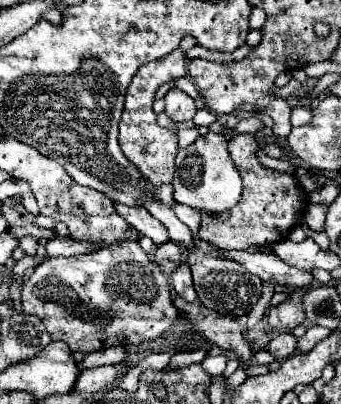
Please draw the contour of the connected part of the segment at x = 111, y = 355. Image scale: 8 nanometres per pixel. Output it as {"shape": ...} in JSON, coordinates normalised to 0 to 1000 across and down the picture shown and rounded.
{"shape":[[[320,859],[320,864],[296,864],[296,869],[249,879],[249,889],[232,903],[238,903],[238,913],[296,908],[296,903],[343,903],[367,884],[372,884],[372,869],[361,859]]]}

